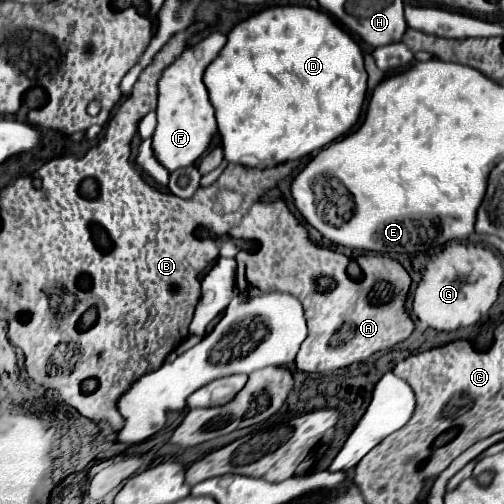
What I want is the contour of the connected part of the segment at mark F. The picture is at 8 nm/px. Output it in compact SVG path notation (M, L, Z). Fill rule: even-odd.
M209 35L199 45L189 47L183 55L173 61L161 75L159 81L159 103L157 103L157 129L153 133L153 151L163 167L175 171L179 167L193 165L207 149L213 133L217 131L213 105L209 103L209 93L203 83L203 73L207 65L225 47L225 35Z

